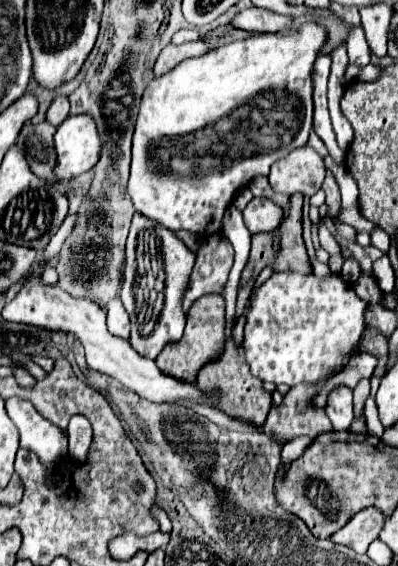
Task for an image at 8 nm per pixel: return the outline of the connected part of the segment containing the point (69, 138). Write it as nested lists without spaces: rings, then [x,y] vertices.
[[[90,114],[68,116],[54,136],[58,166],[56,176],[62,182],[88,172],[100,160],[102,140],[96,130],[96,122]]]

